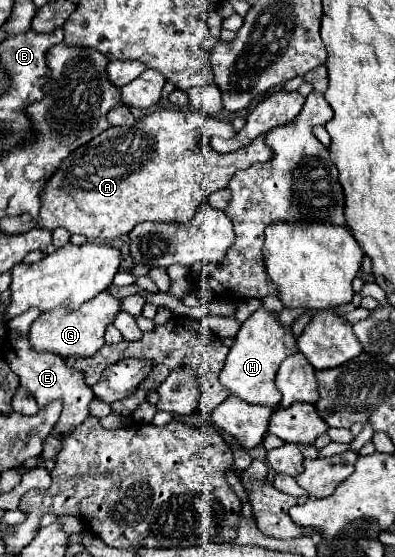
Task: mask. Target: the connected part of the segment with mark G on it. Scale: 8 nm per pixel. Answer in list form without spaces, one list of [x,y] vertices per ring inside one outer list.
[[[103,290],[97,294],[93,300],[81,304],[77,310],[69,310],[67,306],[59,306],[57,310],[49,310],[41,314],[31,330],[29,330],[29,340],[35,350],[49,350],[55,352],[63,358],[67,356],[91,356],[103,346],[103,334],[109,324],[117,318],[121,312],[121,298],[109,294],[109,290]]]

